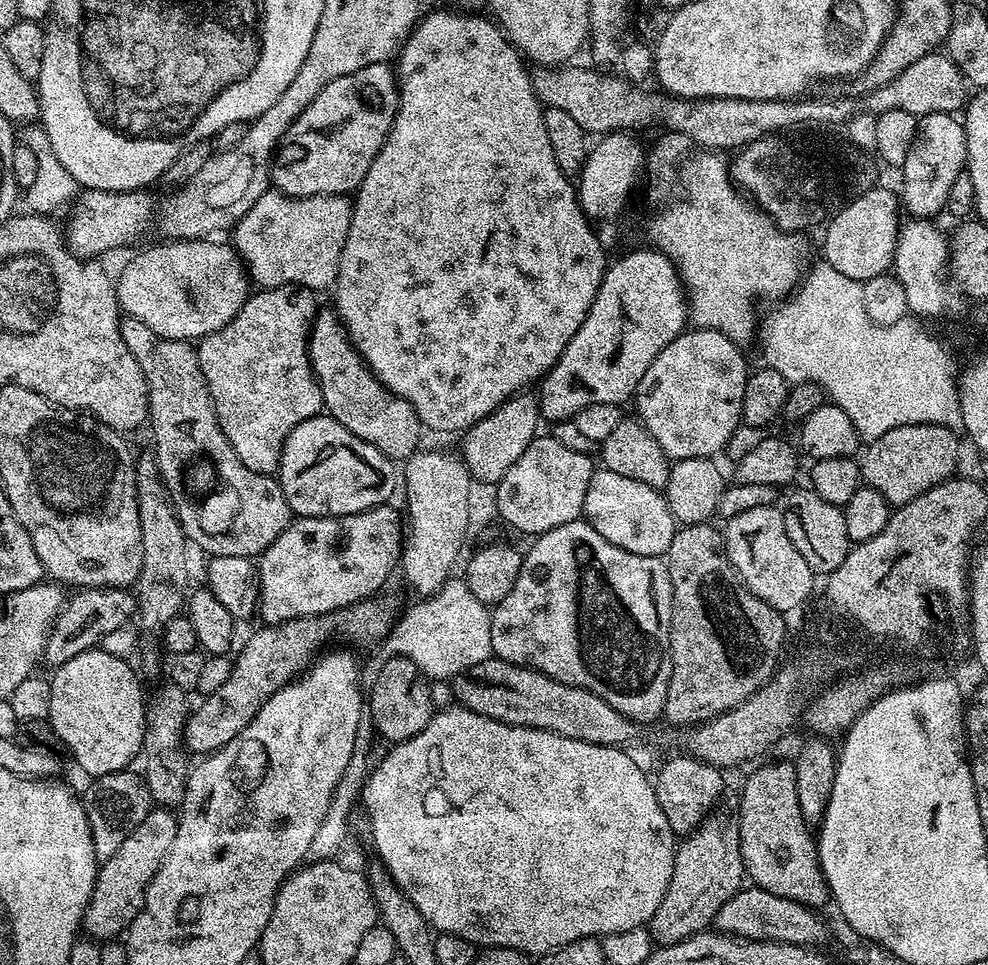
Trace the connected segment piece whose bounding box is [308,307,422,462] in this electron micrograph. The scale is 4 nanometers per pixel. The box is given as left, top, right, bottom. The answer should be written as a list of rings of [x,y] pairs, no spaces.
[[[321,307],[316,319],[312,321],[308,338],[308,361],[320,383],[327,415],[346,426],[354,438],[370,442],[370,446],[374,446],[393,462],[404,462],[408,457],[416,455],[421,447],[422,425],[414,406],[382,386],[380,379],[369,370],[368,363],[352,345],[348,331],[331,307]]]

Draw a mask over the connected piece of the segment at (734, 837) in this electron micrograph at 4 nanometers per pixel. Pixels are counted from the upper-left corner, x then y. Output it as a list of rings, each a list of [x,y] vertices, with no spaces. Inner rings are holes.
[[[717,803],[708,817],[677,843],[670,886],[646,925],[657,945],[682,942],[705,931],[715,921],[718,910],[722,910],[722,906],[730,902],[745,883],[737,805],[724,803]]]

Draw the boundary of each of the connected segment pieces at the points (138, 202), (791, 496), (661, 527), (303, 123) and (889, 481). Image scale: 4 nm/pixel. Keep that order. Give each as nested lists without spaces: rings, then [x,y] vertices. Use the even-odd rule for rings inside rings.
[[[97,188],[81,191],[78,199],[71,205],[71,208],[73,207],[72,213],[68,216],[68,232],[66,228],[66,243],[68,247],[77,256],[100,258],[103,252],[112,252],[115,248],[124,248],[127,244],[134,243],[148,228],[148,215],[152,212],[152,196],[150,193],[151,191],[148,190],[103,192]]]
[[[811,487],[795,488],[788,490],[793,490],[793,492],[785,491],[783,493],[785,496],[784,504],[782,503],[786,534],[790,538],[790,542],[794,542],[794,550],[798,550],[798,554],[802,554],[802,558],[806,558],[813,573],[827,574],[838,570],[838,566],[842,566],[842,562],[846,562],[850,551],[843,508],[825,502],[823,498],[818,498],[818,494],[813,492]]]
[[[605,468],[592,473],[583,515],[587,523],[612,545],[644,557],[663,557],[669,550],[676,529],[668,501],[661,491]]]
[[[387,63],[375,64],[374,66],[366,66],[362,70],[358,70],[354,74],[346,74],[342,78],[338,78],[334,82],[330,82],[330,86],[326,86],[318,94],[318,98],[314,98],[314,102],[310,102],[310,106],[306,106],[306,110],[292,125],[289,126],[288,132],[283,138],[283,143],[279,145],[278,151],[275,153],[274,159],[270,165],[270,184],[277,192],[284,193],[285,196],[342,196],[345,194],[355,193],[360,183],[366,178],[366,170],[370,170],[370,166],[374,162],[374,158],[382,150],[382,146],[388,137],[388,131],[392,129],[392,123],[396,117],[396,108],[400,104],[400,93],[398,91],[398,76],[395,71],[388,69]]]
[[[911,424],[886,430],[882,438],[863,449],[864,460],[859,461],[863,483],[878,490],[889,506],[914,502],[918,494],[926,494],[926,490],[943,480],[953,479],[952,471],[960,464],[960,440],[956,436],[959,435],[953,429],[937,424]]]

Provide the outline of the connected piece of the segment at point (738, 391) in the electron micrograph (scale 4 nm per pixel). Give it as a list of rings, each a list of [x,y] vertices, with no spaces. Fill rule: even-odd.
[[[693,327],[663,348],[642,374],[634,397],[635,415],[669,461],[712,458],[727,449],[731,435],[742,424],[742,394],[750,375],[740,352],[741,345],[726,334]]]

